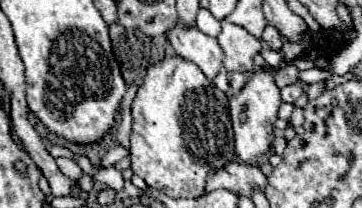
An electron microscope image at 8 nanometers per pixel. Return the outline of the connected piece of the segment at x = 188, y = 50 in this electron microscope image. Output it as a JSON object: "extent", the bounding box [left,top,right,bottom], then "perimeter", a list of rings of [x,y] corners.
{"extent":[168,27,224,79],"perimeter":[[[172,27],[168,33],[168,41],[174,47],[176,55],[196,63],[208,79],[214,79],[220,73],[224,53],[214,37],[204,35],[196,27],[194,29]]]}

